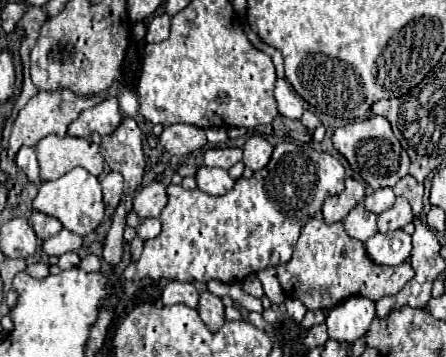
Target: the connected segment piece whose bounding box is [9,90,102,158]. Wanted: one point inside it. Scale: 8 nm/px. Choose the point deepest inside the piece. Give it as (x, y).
(47, 113)

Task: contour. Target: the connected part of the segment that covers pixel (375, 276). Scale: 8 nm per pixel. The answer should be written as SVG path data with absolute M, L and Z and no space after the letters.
M311 218L295 244L293 258L277 266L277 278L287 298L301 300L309 310L333 308L349 296L365 296L371 302L377 302L383 296L397 294L405 282L413 278L413 268L409 262L397 266L379 266L375 264L361 240L353 240L341 222L327 226L323 220Z

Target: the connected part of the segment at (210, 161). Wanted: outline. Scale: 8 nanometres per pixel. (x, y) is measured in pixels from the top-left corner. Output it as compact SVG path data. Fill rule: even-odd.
M209 148L205 152L205 166L217 166L223 170L229 170L233 164L241 160L239 148Z

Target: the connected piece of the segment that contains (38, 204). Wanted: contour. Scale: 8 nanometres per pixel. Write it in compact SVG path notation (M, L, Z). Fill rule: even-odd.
M73 168L71 172L63 174L57 180L43 182L39 186L37 198L33 200L33 208L43 212L43 214L55 216L57 220L61 220L63 228L67 228L67 230L71 230L71 232L75 232L79 236L85 236L91 230L95 230L103 220L105 204L103 204L103 198L101 198L99 178L89 174L85 168Z

